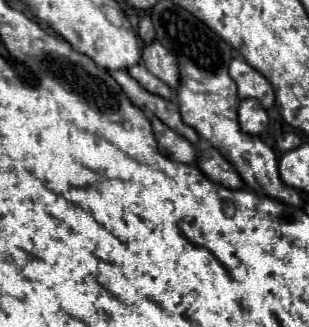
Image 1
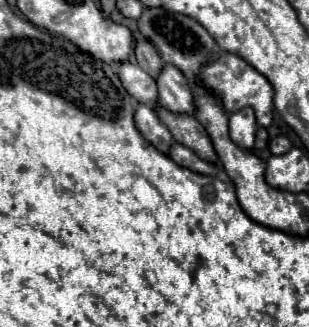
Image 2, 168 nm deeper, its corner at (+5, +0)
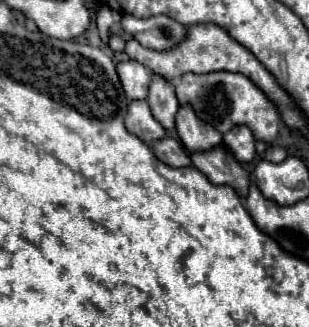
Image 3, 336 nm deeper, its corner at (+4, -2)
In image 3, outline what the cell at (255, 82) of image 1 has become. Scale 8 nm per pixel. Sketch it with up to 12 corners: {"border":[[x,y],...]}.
{"border":[[183,74],[191,104],[221,134],[245,124],[273,142],[277,106],[245,74]]}

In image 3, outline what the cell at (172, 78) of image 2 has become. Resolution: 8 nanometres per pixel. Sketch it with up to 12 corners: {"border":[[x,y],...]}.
{"border":[[179,106],[175,128],[189,152],[221,144],[221,134]]}

